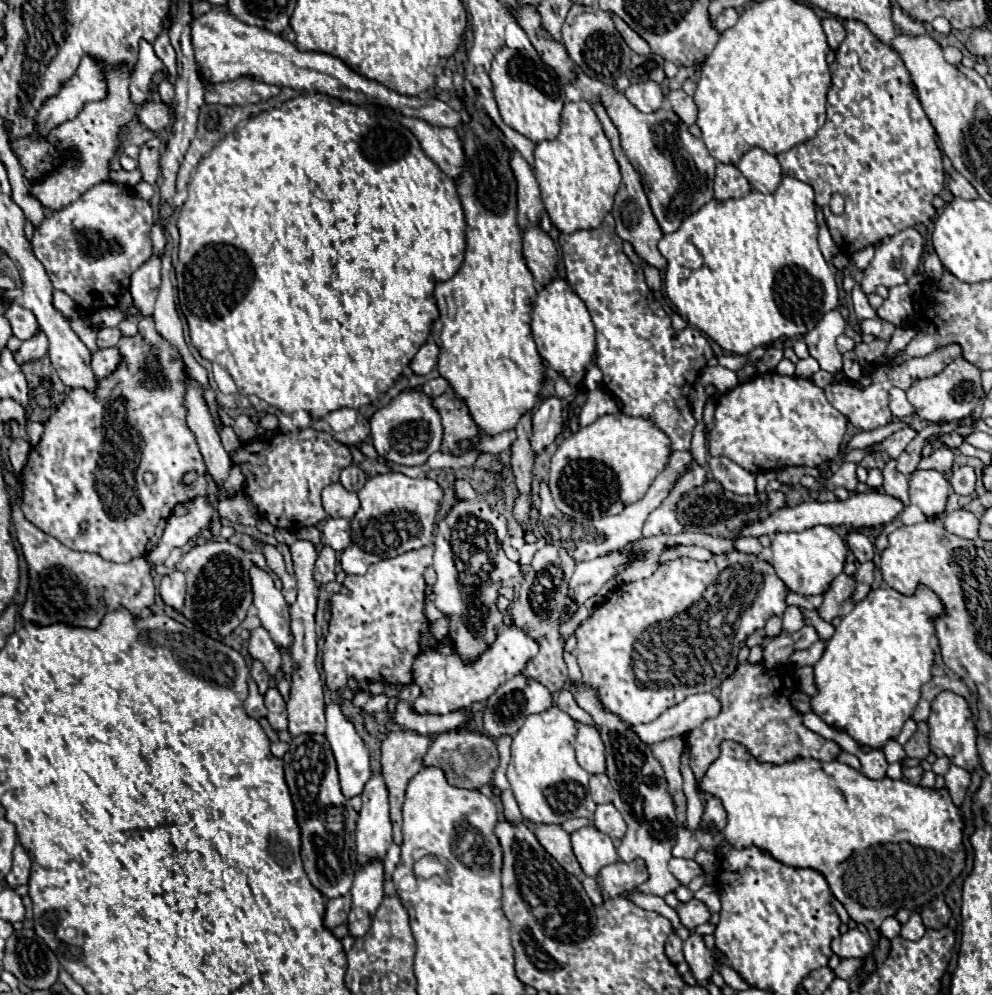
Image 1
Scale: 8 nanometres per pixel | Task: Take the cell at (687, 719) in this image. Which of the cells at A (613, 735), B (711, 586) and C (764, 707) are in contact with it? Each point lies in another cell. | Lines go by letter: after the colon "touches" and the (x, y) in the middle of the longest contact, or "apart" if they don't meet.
A: touches (638, 736)
B: touches (670, 707)
C: touches (710, 718)

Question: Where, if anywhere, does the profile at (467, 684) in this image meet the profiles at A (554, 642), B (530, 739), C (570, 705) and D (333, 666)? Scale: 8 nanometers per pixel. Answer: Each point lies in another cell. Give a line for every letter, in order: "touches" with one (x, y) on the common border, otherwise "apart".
A: touches (529, 636)
B: apart
C: apart
D: touches (413, 666)

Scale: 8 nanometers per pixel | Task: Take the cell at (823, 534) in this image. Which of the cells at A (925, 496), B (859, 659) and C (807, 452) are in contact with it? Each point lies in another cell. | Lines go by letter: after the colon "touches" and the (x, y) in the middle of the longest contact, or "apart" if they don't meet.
A: apart
B: apart
C: apart

